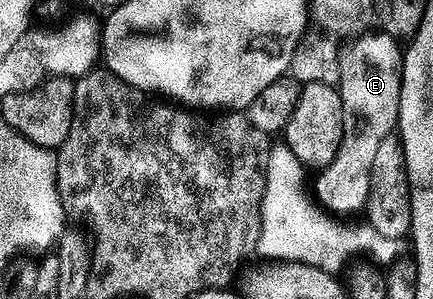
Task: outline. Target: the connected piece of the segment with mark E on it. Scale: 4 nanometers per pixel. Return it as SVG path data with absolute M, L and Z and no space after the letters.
M369 32L361 34L343 51L340 61L340 81L338 89L342 100L342 140L338 152L330 165L323 167L316 178L314 198L325 211L336 214L352 214L355 210L363 211L368 204L370 192L370 164L374 164L376 149L382 140L393 137L397 129L398 108L400 107L400 64L402 46L391 33Z

